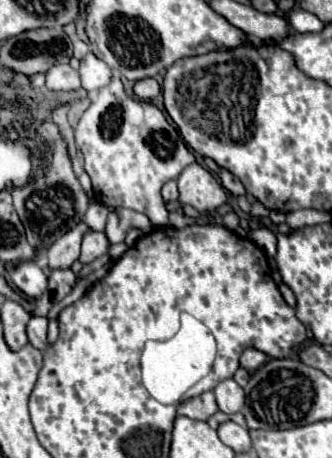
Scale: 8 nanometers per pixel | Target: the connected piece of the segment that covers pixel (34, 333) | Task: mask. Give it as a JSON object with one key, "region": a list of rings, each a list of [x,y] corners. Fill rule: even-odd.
{"region":[[[32,316],[30,323],[28,323],[28,339],[30,345],[34,345],[36,349],[44,351],[46,349],[46,327],[48,327],[49,320],[46,317]]]}

